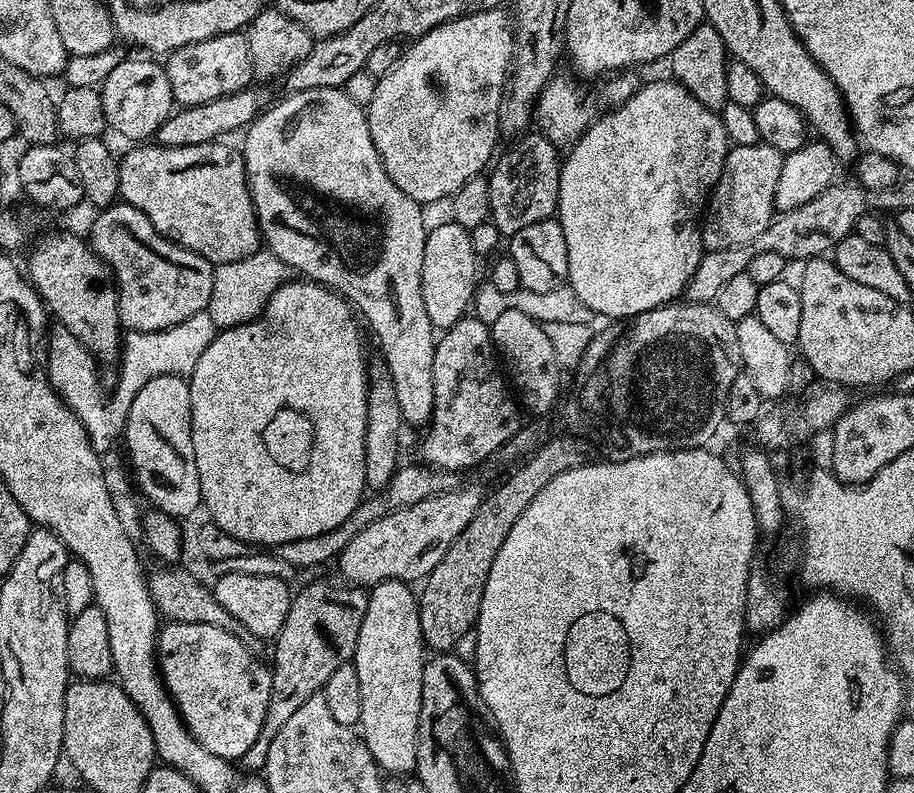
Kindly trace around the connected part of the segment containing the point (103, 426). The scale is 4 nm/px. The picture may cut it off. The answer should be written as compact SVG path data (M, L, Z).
M205 310L186 318L186 322L178 322L178 326L170 326L166 330L128 332L123 337L122 355L118 360L120 381L117 382L116 393L112 396L112 408L108 408L107 402L104 401L104 392L100 389L100 372L96 369L98 367L96 357L86 350L86 346L82 346L82 342L78 342L78 338L74 338L74 334L70 334L70 330L56 326L51 329L46 340L48 377L53 386L56 387L56 393L64 398L64 401L70 406L70 410L76 412L82 426L86 426L88 439L92 441L94 450L101 454L107 454L121 439L124 423L128 417L128 403L134 394L138 394L138 390L142 390L142 386L146 386L146 382L150 382L150 378L158 378L159 376L191 377L194 366L198 366L198 358L202 358L202 354L206 354L206 346L210 346L210 342L216 337L217 331L216 323L212 321L210 314Z

